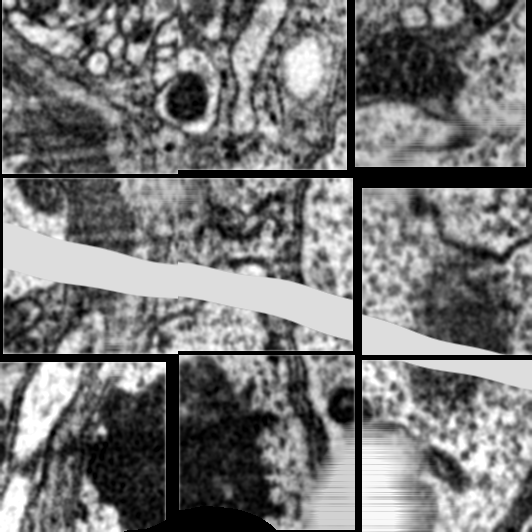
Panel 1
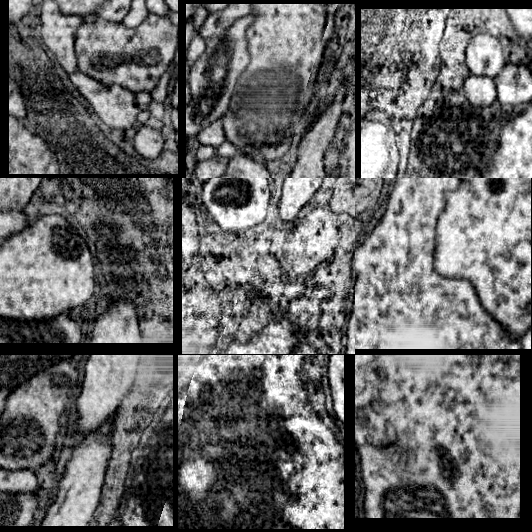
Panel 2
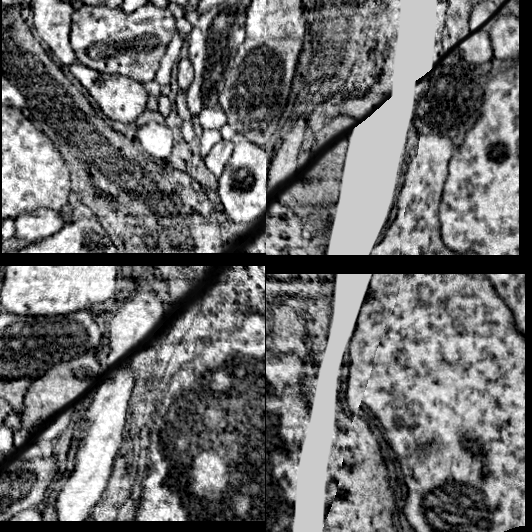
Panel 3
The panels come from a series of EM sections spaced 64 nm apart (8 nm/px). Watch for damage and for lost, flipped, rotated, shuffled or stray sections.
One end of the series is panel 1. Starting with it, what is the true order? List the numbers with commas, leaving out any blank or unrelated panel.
1, 2, 3

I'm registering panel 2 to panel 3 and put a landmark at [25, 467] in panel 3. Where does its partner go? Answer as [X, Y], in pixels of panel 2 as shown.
[18, 493]

